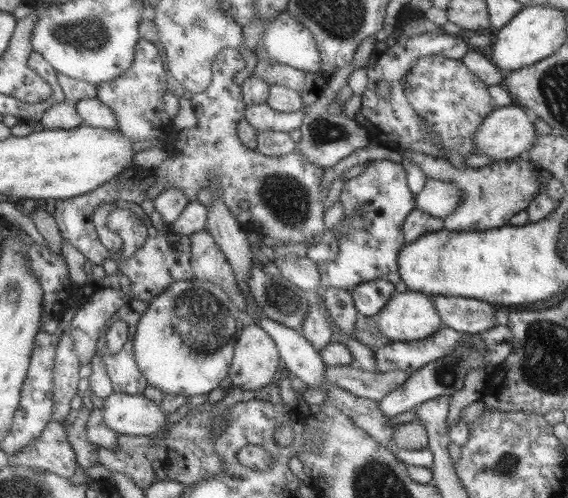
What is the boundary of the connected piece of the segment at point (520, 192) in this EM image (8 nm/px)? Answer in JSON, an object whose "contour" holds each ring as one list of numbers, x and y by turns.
{"contour":[[417,151,415,154,406,155,412,155,412,159,428,178,455,183,461,189,463,200,457,204,455,211,442,218,445,229,449,231,487,231,509,225,511,217,527,209,527,205,539,193,537,178,540,177,540,169,524,156,513,160,497,160,492,165,485,165,479,169,457,169,449,161]]}

